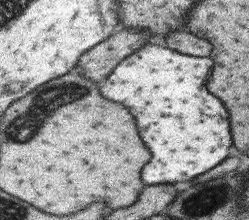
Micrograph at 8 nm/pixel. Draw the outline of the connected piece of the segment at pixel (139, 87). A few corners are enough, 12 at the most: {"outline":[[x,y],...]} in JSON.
{"outline":[[145,46],[103,94],[139,118],[147,184],[231,156],[215,60]]}

